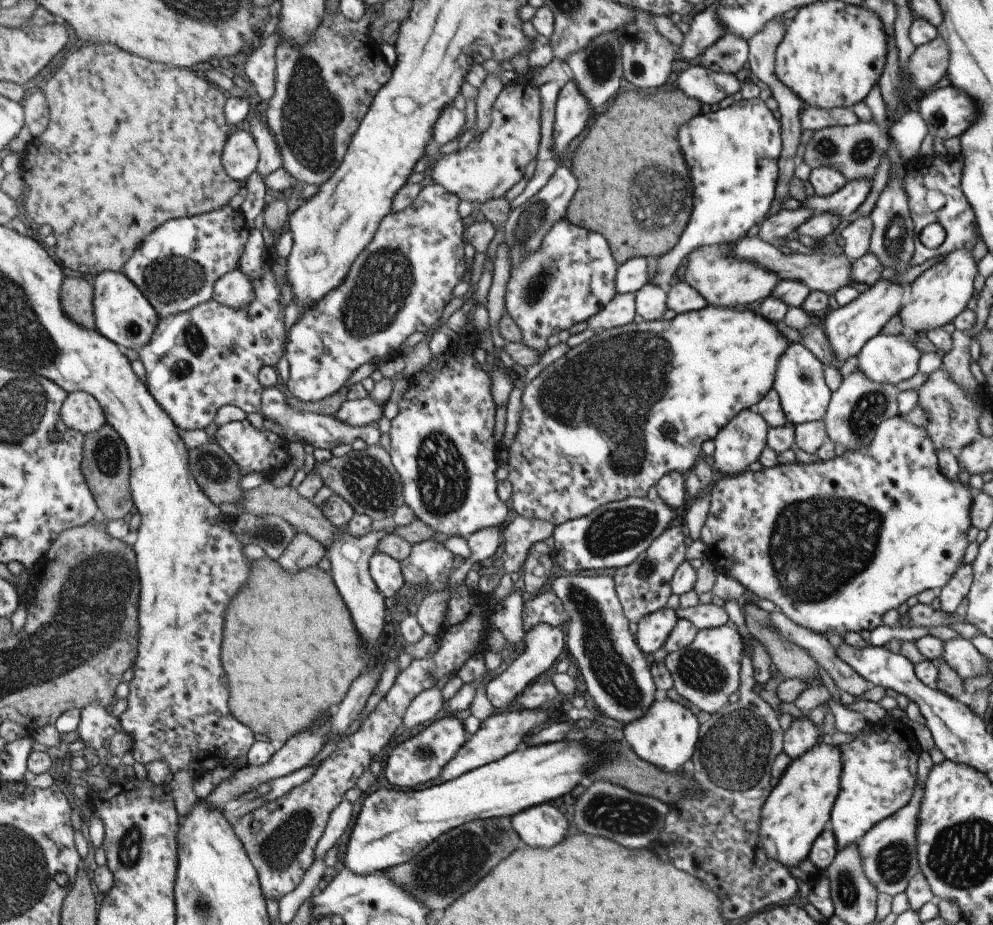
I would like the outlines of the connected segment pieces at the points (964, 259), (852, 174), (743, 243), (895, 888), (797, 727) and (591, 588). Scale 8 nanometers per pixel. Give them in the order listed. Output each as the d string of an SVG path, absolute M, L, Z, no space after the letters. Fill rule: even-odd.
M956 250L919 269L911 278L910 296L897 316L905 331L924 334L952 320L965 308L973 294L972 280L977 273L970 251Z
M857 122L849 126L827 127L814 131L805 145L803 161L809 168L831 167L847 181L869 179L875 174L878 160L888 151L888 132L882 132L873 122Z
M757 235L744 236L732 246L732 255L741 260L753 261L755 264L771 269L782 281L783 279L795 279L807 285L810 291L819 291L832 297L833 293L843 286L852 286L857 292L865 292L867 285L854 281L850 275L850 260L847 255L831 255L823 253L811 253L810 255L802 255L800 253L791 253L789 255L778 252L768 242L761 240Z
M920 750L916 764L916 783L908 803L891 816L887 816L887 818L874 824L857 842L858 851L862 858L863 872L875 885L877 892L884 892L892 897L904 892L907 883L918 870L916 857L917 813L924 793L924 782L933 765L929 753Z
M806 716L792 718L789 728L783 732L782 751L791 759L809 750L816 742L819 730Z
M570 573L550 580L549 590L562 602L566 612L563 624L568 656L579 668L585 690L598 710L625 726L639 718L659 697L649 672L649 657L639 650L627 626L628 620L618 601L612 577Z

